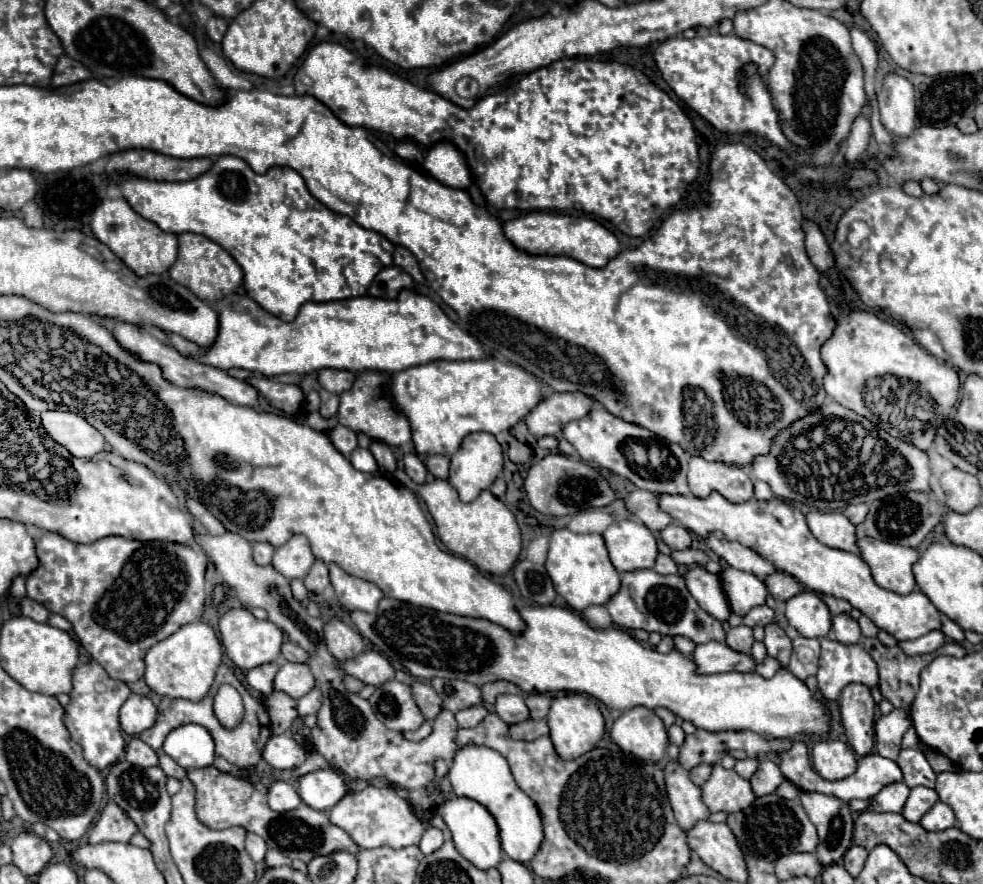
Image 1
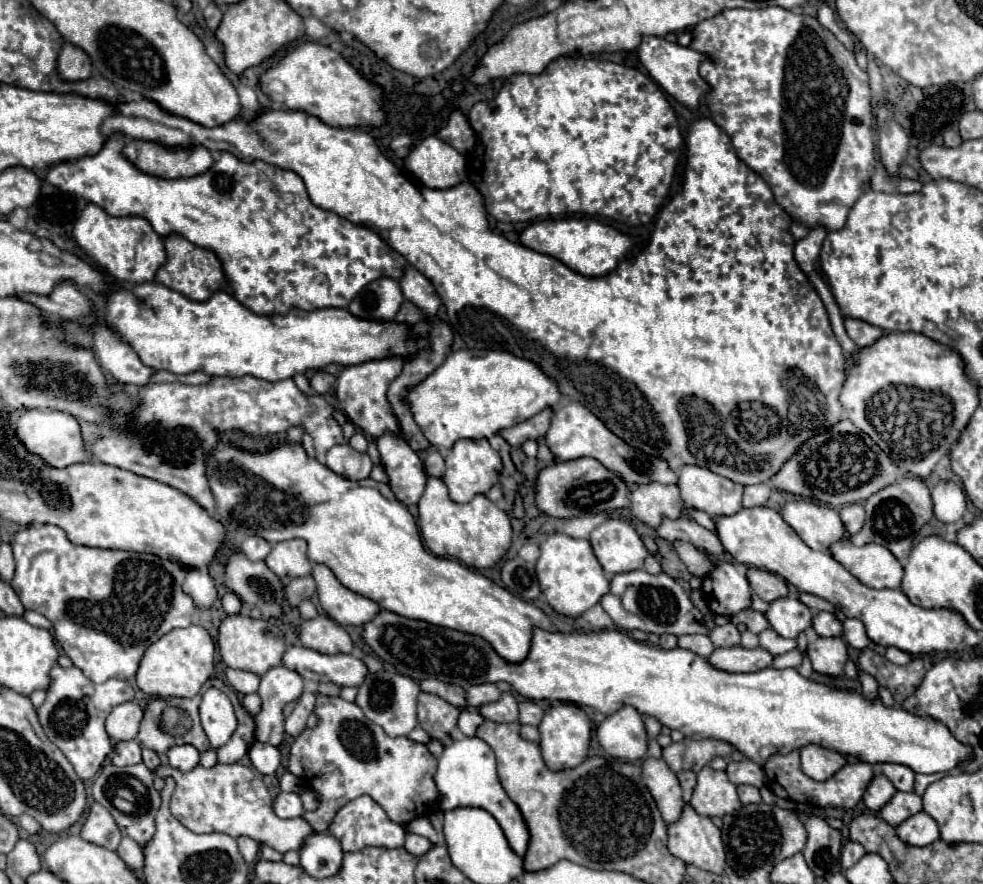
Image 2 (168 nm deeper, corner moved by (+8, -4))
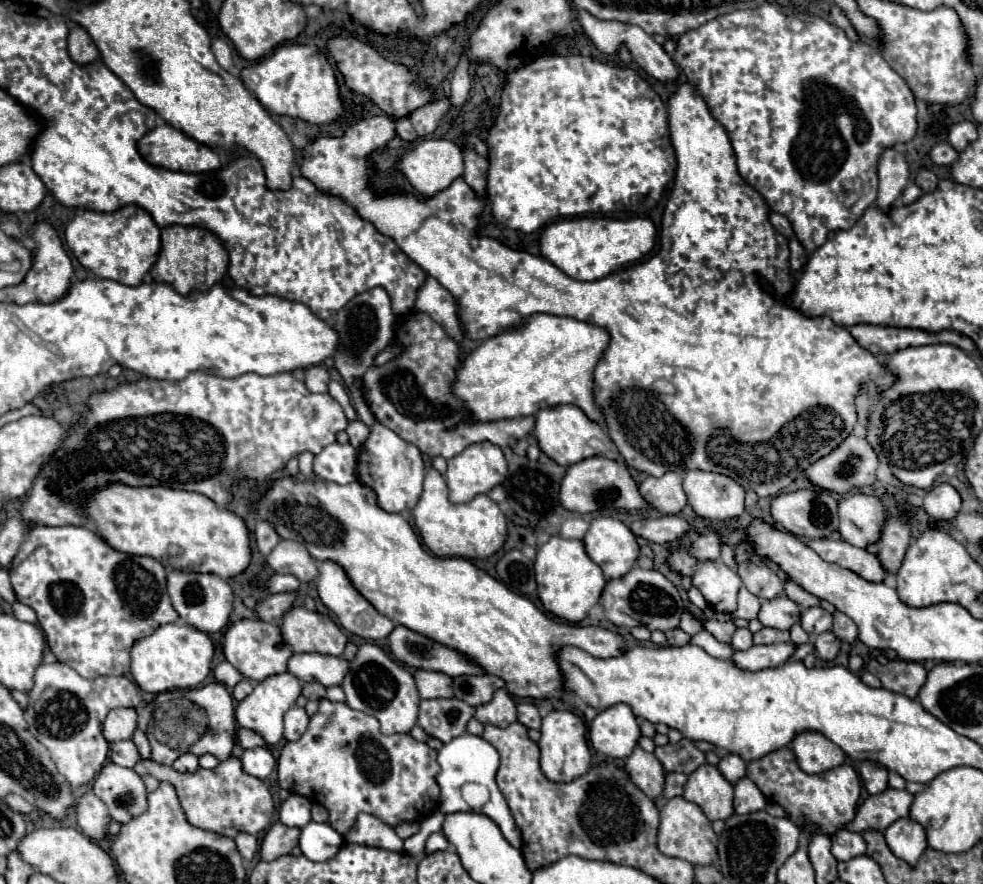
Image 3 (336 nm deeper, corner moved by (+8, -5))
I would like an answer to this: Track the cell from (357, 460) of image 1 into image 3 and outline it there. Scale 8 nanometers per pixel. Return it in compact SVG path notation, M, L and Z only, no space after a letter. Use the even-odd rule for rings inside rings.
M331 443L319 455L315 455L315 475L339 485L353 483L357 481L357 457L359 451L353 445Z

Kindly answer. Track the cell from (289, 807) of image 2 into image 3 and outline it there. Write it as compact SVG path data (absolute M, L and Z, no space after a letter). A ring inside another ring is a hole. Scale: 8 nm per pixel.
M291 793L283 803L279 811L279 821L287 827L303 827L311 821L311 801L307 797L301 797L297 793Z

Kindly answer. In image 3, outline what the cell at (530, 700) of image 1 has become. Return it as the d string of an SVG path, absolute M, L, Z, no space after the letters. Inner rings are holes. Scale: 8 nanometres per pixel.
M521 703L517 705L517 721L523 723L529 729L539 729L541 727L541 715L533 703Z

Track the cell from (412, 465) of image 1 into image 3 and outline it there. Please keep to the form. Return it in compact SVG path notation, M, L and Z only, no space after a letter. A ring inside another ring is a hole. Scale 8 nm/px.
M375 423L371 427L371 433L369 433L365 445L359 451L357 475L363 485L375 489L379 507L383 507L389 513L405 513L405 511L415 509L415 505L423 493L425 463L423 463L421 451L413 443L401 439L389 427Z

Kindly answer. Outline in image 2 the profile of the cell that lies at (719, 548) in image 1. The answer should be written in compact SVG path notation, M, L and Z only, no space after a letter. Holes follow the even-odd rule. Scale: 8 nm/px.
M665 518L657 528L655 528L655 534L659 538L665 538L667 542L675 542L675 540L683 540L683 542L691 542L695 544L697 548L705 550L707 554L721 554L723 552L723 544L719 542L719 538L705 530L703 526L699 526L695 520L691 518L677 518L677 520L669 520Z

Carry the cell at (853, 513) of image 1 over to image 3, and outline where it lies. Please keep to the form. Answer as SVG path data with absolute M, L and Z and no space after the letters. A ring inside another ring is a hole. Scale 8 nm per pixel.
M847 493L839 503L839 533L855 547L867 547L879 539L885 509L879 499L863 493Z

